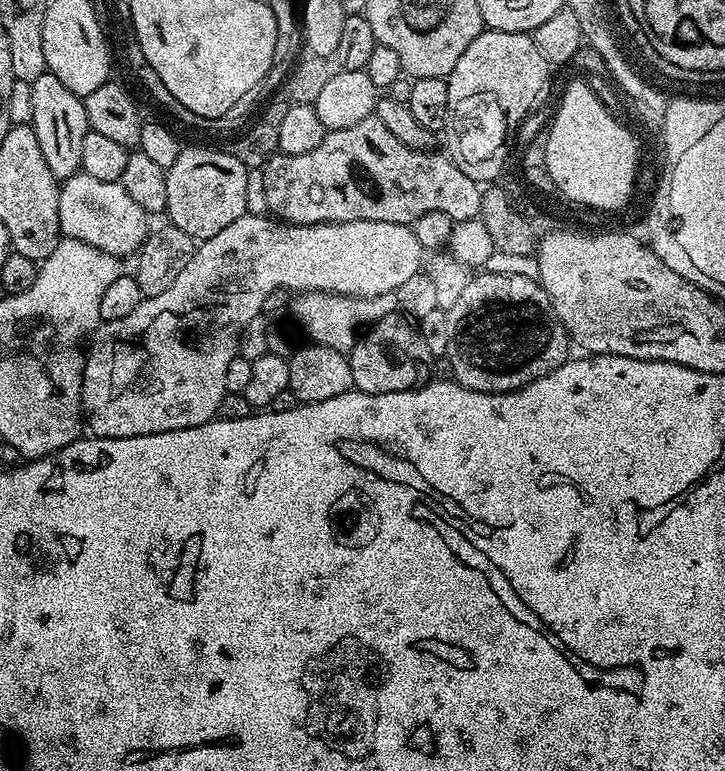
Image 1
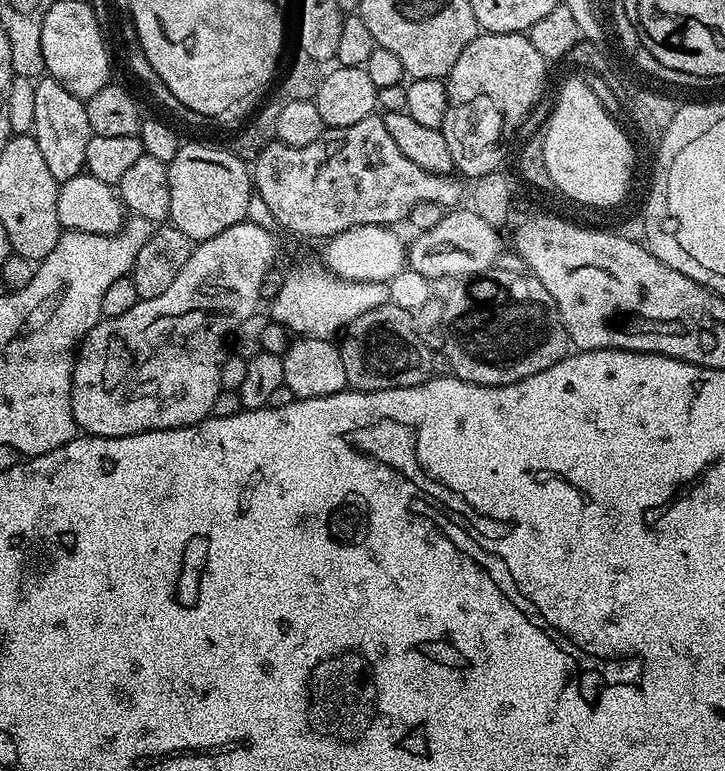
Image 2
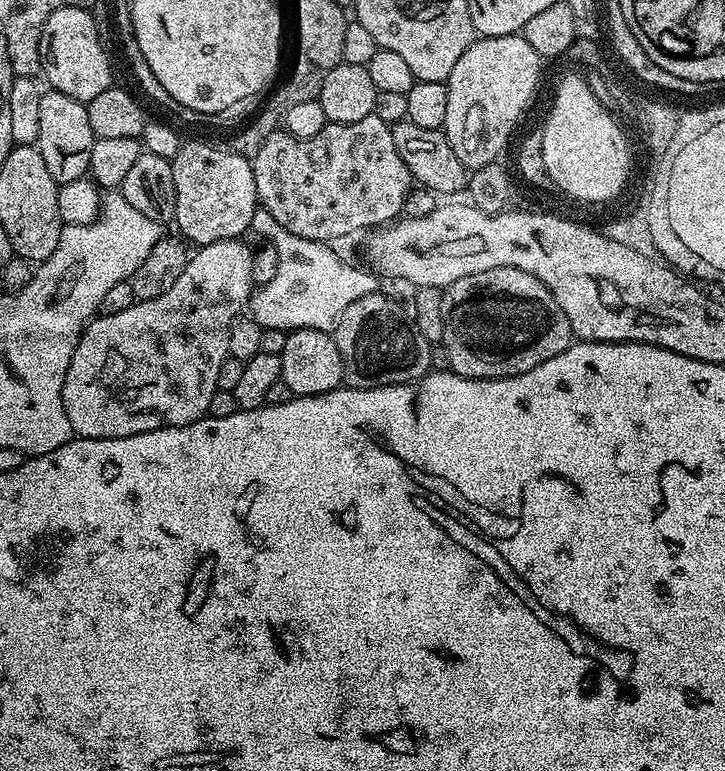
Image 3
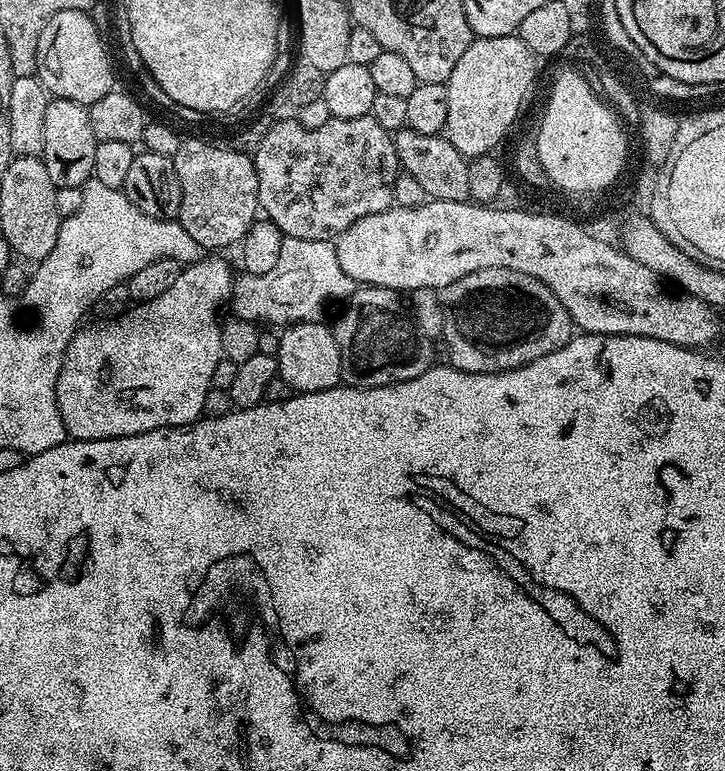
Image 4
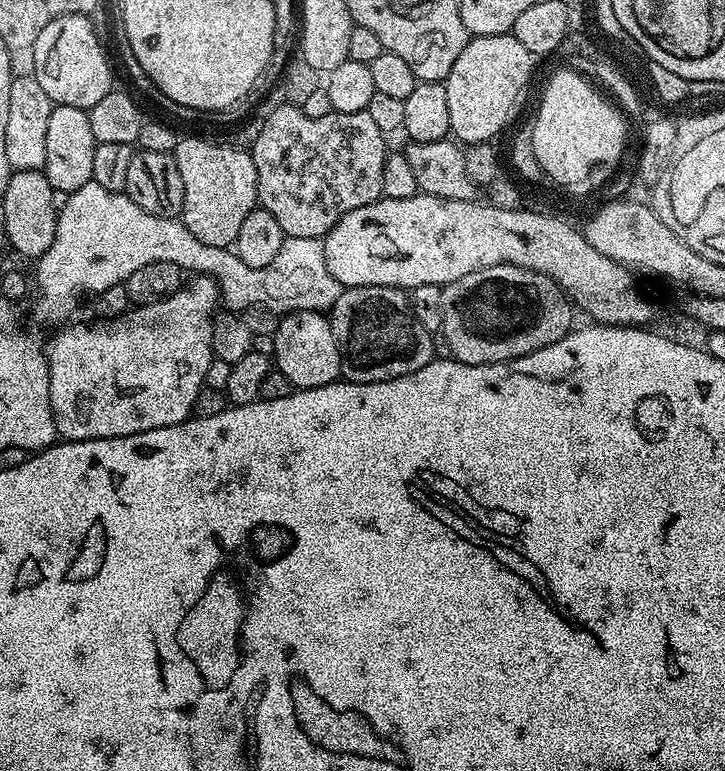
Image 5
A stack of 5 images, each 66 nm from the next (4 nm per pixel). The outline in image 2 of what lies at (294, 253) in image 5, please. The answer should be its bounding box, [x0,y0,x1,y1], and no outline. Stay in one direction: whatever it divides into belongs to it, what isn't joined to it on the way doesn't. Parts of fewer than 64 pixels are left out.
[270,260,386,340]

